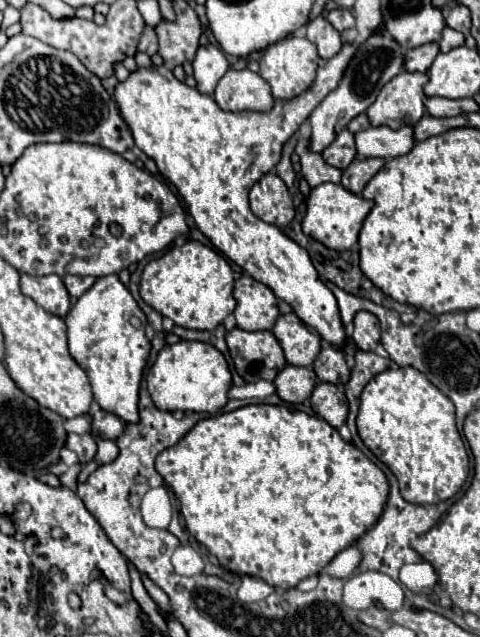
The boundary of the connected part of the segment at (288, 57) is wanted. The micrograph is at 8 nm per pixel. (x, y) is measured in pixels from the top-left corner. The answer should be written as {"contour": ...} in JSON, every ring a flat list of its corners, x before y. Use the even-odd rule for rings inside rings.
{"contour":[[301,35,281,39,267,47,265,55,259,59,259,75,271,85,271,93,275,99,293,99,299,93,303,93,315,79,315,71,319,67,319,55,311,41,307,41]]}

